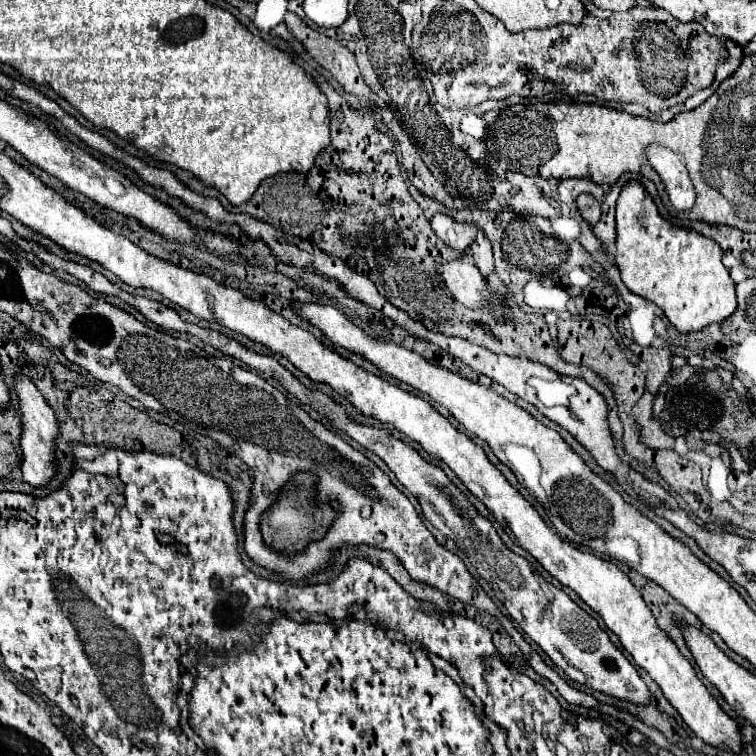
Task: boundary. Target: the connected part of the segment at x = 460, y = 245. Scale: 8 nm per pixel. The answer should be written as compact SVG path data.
M437 213L431 219L431 225L435 235L453 251L465 253L465 249L475 241L475 229L471 229L469 223L457 223L443 213Z

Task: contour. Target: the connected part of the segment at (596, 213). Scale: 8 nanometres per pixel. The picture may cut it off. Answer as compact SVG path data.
M587 193L579 195L579 197L575 199L575 205L577 205L581 217L583 217L591 227L599 221L599 217L601 217L601 205L599 205L591 195L587 195Z

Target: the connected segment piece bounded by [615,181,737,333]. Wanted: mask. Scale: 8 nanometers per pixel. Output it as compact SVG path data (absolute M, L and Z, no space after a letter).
M629 181L619 199L617 199L617 239L615 239L615 265L621 271L621 279L625 287L655 303L657 307L663 309L665 317L669 323L679 331L679 333L691 333L707 327L709 323L723 323L727 317L731 317L737 309L737 299L735 299L735 283L729 277L729 269L721 263L723 251L721 247L711 241L709 237L703 237L691 229L681 229L665 221L653 199L647 195L645 187L637 181Z

